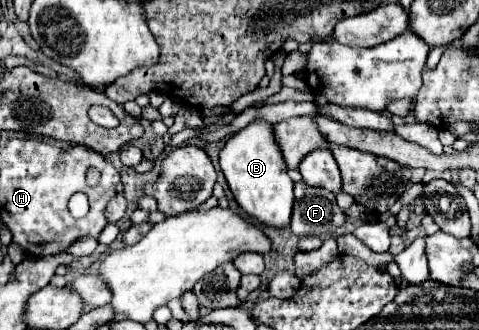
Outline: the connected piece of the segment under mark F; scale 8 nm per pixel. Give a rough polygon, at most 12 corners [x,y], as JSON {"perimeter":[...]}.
{"perimeter":[[295,183],[291,231],[331,235],[345,215],[327,189]]}

